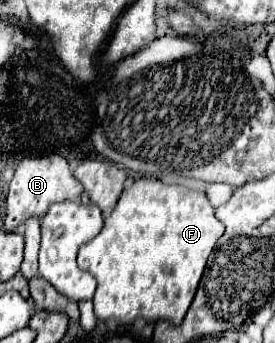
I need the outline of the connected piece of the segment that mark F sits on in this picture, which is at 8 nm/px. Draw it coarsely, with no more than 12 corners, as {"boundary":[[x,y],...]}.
{"boundary":[[136,180],[78,252],[96,318],[178,326],[224,226]]}

